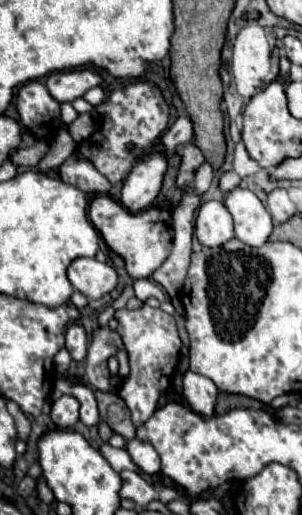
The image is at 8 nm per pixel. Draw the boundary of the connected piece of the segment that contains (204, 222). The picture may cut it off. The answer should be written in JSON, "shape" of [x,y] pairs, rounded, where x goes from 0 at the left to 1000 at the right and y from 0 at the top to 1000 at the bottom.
{"shape":[[[679,390],[659,402],[646,456],[679,480],[725,480],[772,460],[772,425],[738,390]]]}

